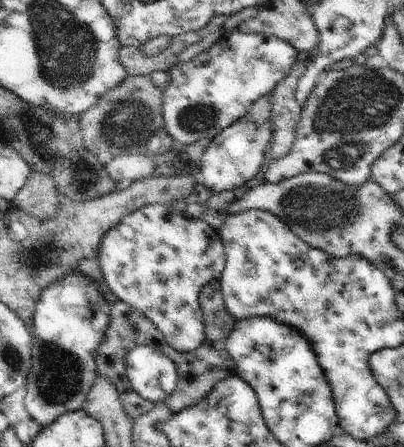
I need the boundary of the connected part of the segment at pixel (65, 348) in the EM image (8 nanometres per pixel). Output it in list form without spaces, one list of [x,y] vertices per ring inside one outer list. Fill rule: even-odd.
[[[80,271],[68,275],[50,285],[40,297],[33,316],[33,347],[31,348],[31,369],[27,378],[28,393],[25,398],[26,410],[41,428],[51,425],[65,412],[81,409],[88,391],[97,375],[96,355],[102,344],[104,333],[110,324],[111,305],[99,291],[103,282],[94,282]]]

